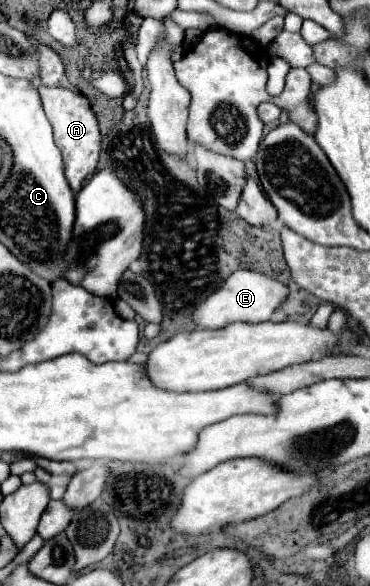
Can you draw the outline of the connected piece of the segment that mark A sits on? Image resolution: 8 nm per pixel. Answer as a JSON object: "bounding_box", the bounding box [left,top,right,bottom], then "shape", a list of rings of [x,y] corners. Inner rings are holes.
{"bounding_box":[39,88,101,192],"shape":[[[39,88],[41,100],[43,100],[43,108],[45,114],[53,126],[53,136],[55,136],[55,144],[63,154],[63,164],[65,164],[65,176],[67,182],[71,184],[71,188],[77,192],[85,178],[91,176],[97,168],[99,162],[99,150],[101,150],[101,132],[99,132],[99,124],[97,118],[91,110],[89,100],[83,94],[71,92],[67,88]]]}

